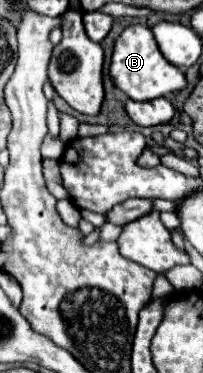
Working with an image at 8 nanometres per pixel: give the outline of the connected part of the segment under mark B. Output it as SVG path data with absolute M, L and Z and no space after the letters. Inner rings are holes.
M142 24L128 26L120 34L120 38L116 40L114 54L112 54L112 64L110 64L110 76L112 76L112 82L122 92L126 92L132 100L138 100L138 102L160 98L160 96L166 96L170 92L178 92L178 90L186 88L184 72L180 68L176 68L174 64L170 64L158 52L152 30L148 26L142 26Z

